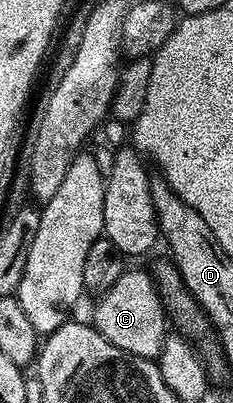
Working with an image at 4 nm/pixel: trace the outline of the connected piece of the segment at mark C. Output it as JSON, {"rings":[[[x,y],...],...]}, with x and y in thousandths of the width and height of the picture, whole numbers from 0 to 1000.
{"rings":[[[567,665],[524,675],[494,702],[421,732],[433,737],[399,764],[391,801],[425,829],[442,829],[442,839],[459,839],[459,849],[476,849],[476,859],[511,859],[511,868],[567,883],[670,896],[717,831],[708,762],[652,682],[635,672],[601,675]]]}

